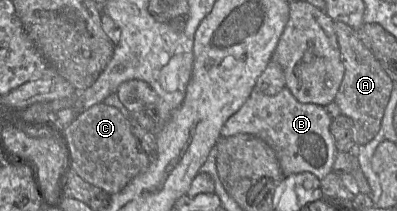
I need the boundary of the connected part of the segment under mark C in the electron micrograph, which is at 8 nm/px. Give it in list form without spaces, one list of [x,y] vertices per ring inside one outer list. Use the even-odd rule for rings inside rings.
[[[104,102],[79,114],[63,133],[72,156],[73,171],[84,181],[101,188],[109,195],[122,191],[149,167],[152,159],[133,135],[128,113]]]

